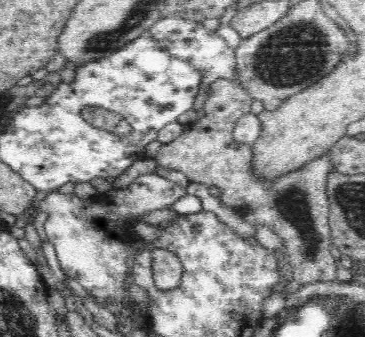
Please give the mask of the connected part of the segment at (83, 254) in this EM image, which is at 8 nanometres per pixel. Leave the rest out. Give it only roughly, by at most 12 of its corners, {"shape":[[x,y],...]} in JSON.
{"shape":[[162,175],[83,200],[41,200],[45,234],[65,276],[118,319],[127,260],[137,250],[127,218],[187,194]]}

